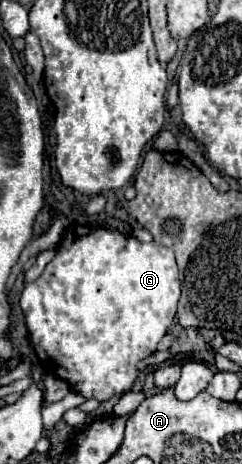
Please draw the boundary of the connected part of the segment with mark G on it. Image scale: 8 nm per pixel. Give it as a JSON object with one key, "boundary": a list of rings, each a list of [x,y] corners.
{"boundary":[[[78,226],[66,230],[56,248],[56,256],[46,264],[40,278],[24,286],[20,306],[26,314],[32,346],[40,362],[44,362],[44,368],[68,382],[80,396],[104,402],[114,394],[132,390],[138,376],[138,364],[156,352],[158,342],[176,316],[178,298],[180,278],[170,248],[156,242],[144,244],[114,228]]]}

